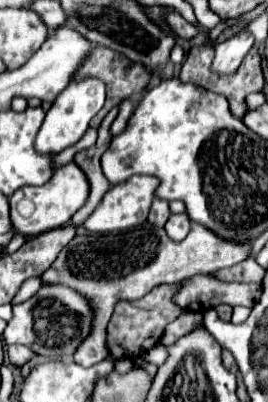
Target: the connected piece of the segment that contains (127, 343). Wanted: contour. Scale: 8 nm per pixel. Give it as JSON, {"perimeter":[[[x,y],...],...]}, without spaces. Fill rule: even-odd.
{"perimeter":[[[158,285],[142,299],[120,301],[116,305],[108,325],[108,349],[116,359],[128,355],[140,355],[158,343],[158,339],[164,333],[164,327],[182,313],[182,309],[178,309],[178,305],[172,303],[172,295],[176,293],[176,289],[178,285]]]}

